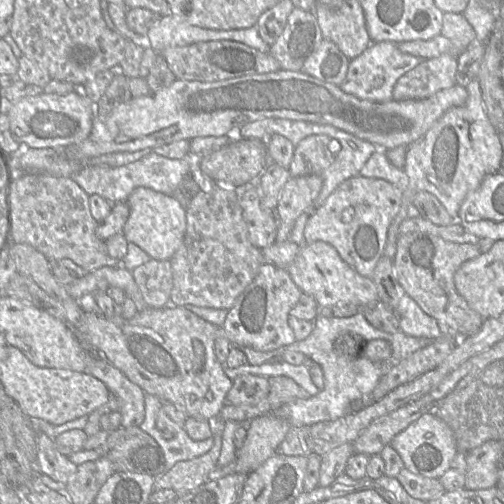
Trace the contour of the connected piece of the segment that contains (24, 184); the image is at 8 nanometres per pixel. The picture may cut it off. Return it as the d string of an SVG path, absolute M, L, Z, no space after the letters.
M20 173L8 193L10 242L28 244L48 260L67 258L87 272L101 267L123 266L111 257L103 240L96 237L98 223L91 215L89 195L71 178L44 173Z

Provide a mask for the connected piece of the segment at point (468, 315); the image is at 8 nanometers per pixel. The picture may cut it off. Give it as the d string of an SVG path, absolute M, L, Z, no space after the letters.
M408 233L398 238L393 266L405 294L427 315L438 323L446 324L452 333L464 338L477 333L484 319L458 294L454 274L463 263L480 255L477 245L452 243L431 234Z

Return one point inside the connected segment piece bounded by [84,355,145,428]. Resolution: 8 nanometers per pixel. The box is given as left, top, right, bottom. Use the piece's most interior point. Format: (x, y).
(131, 398)

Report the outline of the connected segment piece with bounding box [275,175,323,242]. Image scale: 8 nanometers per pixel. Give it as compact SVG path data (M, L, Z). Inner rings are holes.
M319 175L291 177L286 182L275 209L278 217L276 242L288 241L297 218L315 209L314 202L322 186L323 181Z

